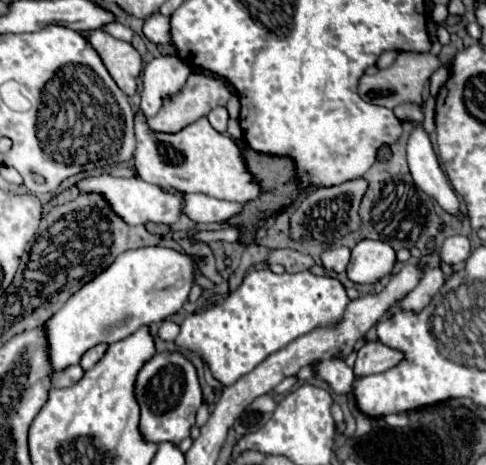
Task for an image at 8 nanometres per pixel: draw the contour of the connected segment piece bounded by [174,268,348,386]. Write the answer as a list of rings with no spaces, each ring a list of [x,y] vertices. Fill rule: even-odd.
[[[266,268],[252,270],[224,304],[188,316],[174,342],[180,348],[202,354],[212,376],[222,382],[222,386],[232,386],[264,358],[282,350],[298,336],[304,336],[318,326],[334,324],[346,306],[346,290],[334,278],[314,276],[310,270],[298,274],[272,274]]]

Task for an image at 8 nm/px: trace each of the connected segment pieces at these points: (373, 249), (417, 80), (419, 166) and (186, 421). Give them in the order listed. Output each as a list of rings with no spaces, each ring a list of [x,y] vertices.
[[[360,240],[352,248],[352,260],[346,272],[354,284],[374,284],[390,274],[394,264],[396,252],[392,246],[380,240]]]
[[[400,52],[396,62],[390,68],[380,70],[374,76],[362,76],[360,86],[358,86],[358,94],[362,96],[362,100],[378,104],[378,106],[386,106],[386,108],[396,108],[406,102],[418,104],[418,96],[422,94],[426,82],[442,66],[446,66],[446,64],[440,62],[440,58],[430,52]]]
[[[416,126],[414,132],[410,134],[408,166],[410,166],[410,174],[416,182],[416,186],[420,190],[428,192],[428,196],[432,196],[454,218],[458,218],[458,220],[464,218],[464,214],[460,212],[460,200],[454,194],[454,188],[450,186],[448,178],[440,170],[440,164],[432,150],[430,138],[422,126]]]
[[[160,352],[144,368],[136,380],[136,398],[142,408],[140,432],[152,442],[174,442],[178,444],[190,436],[190,428],[196,420],[196,410],[202,404],[202,390],[194,364],[180,352]]]

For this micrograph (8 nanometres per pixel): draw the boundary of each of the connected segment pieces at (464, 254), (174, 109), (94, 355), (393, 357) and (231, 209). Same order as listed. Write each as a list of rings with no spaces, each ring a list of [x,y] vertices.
[[[448,236],[440,248],[440,254],[446,264],[462,264],[470,256],[470,242],[466,236]]]
[[[192,72],[188,76],[184,92],[180,92],[180,96],[172,96],[172,100],[166,100],[164,108],[160,108],[160,112],[156,116],[152,116],[148,120],[148,124],[150,124],[150,128],[156,128],[158,132],[178,132],[180,128],[184,128],[184,126],[196,122],[198,118],[206,116],[212,108],[226,106],[230,96],[232,96],[232,90],[230,90],[226,80],[216,78],[216,76],[208,76],[208,74]]]
[[[96,344],[96,346],[92,346],[88,352],[84,352],[84,356],[82,356],[82,360],[80,360],[80,366],[82,366],[84,370],[92,368],[92,366],[104,356],[106,348],[108,348],[108,344]]]
[[[366,342],[358,350],[358,358],[354,364],[354,374],[356,376],[368,376],[368,374],[378,374],[386,372],[388,368],[396,366],[402,360],[402,354],[380,344],[380,342]]]
[[[164,188],[164,192],[182,196],[182,212],[194,222],[226,222],[230,216],[238,214],[242,204],[232,204],[226,200],[210,198],[206,194],[184,194],[176,188]]]

